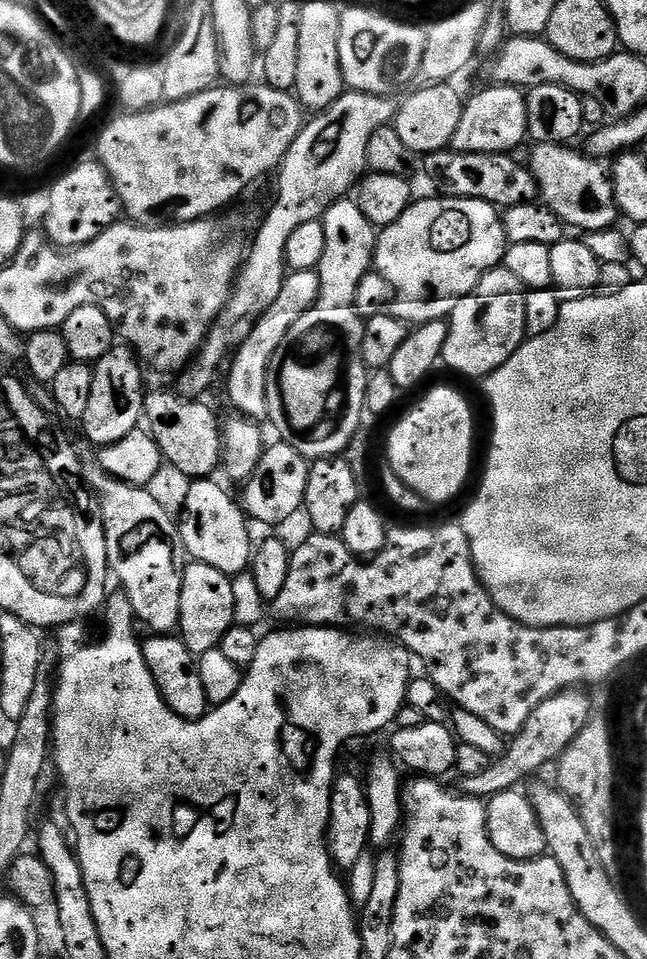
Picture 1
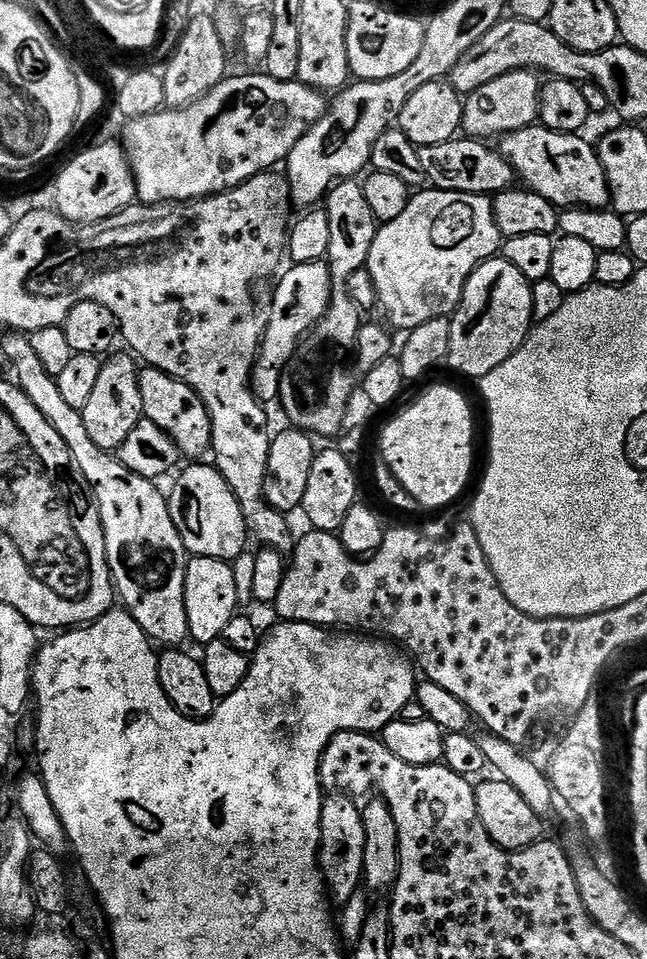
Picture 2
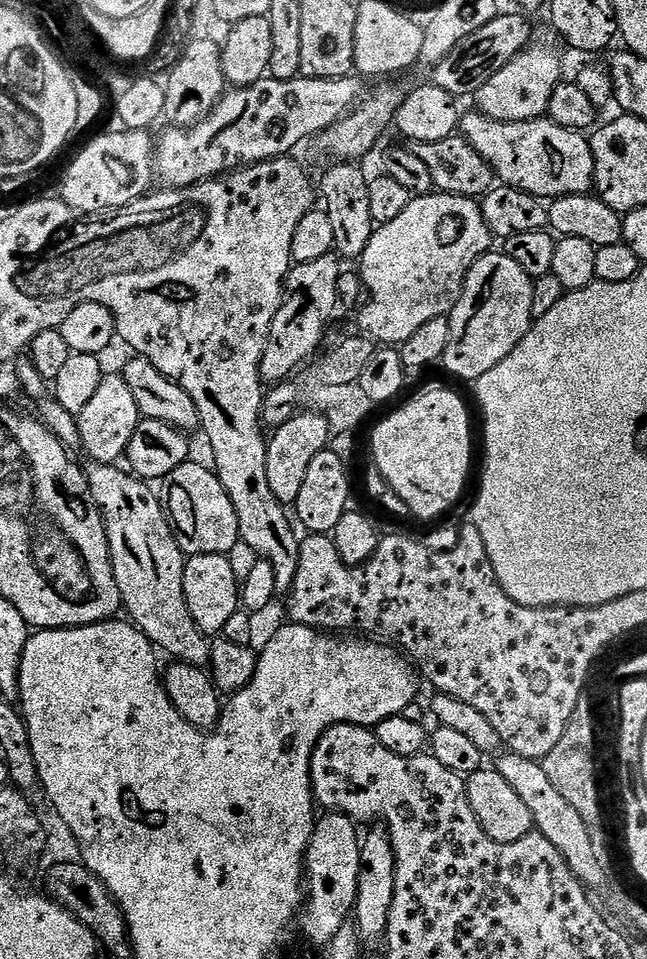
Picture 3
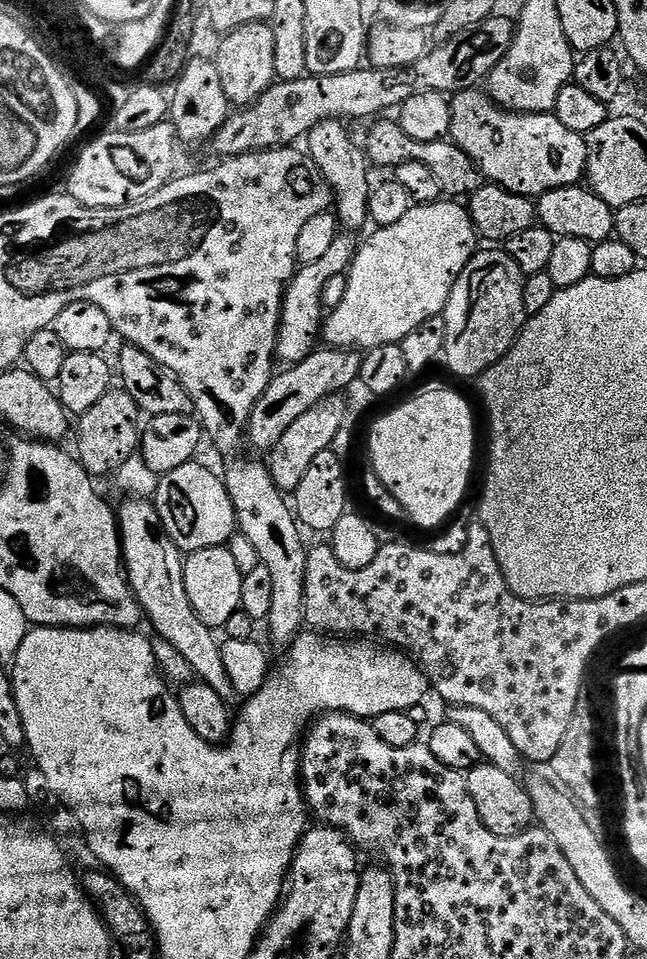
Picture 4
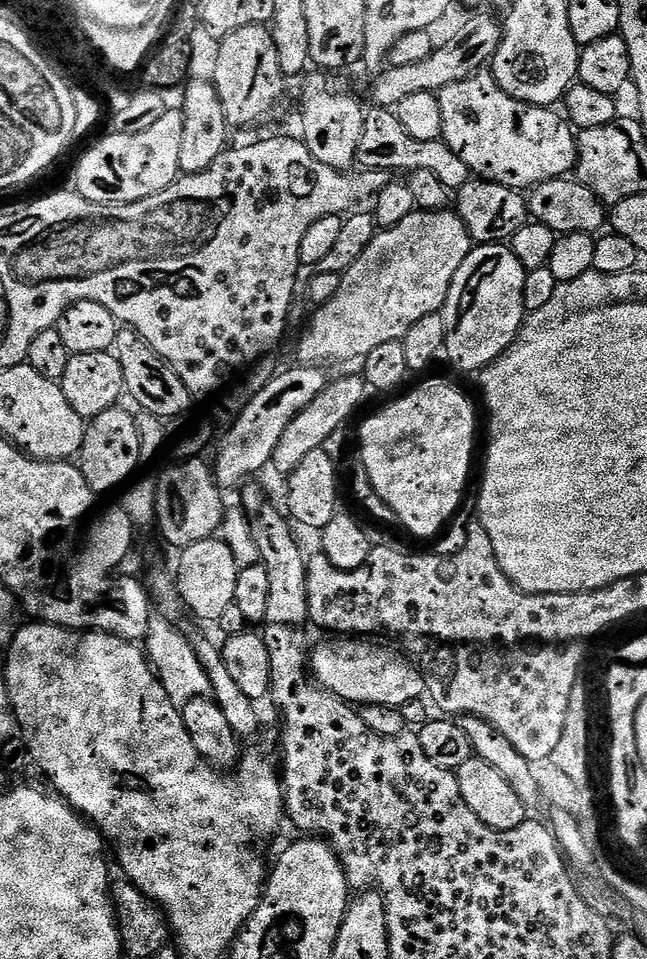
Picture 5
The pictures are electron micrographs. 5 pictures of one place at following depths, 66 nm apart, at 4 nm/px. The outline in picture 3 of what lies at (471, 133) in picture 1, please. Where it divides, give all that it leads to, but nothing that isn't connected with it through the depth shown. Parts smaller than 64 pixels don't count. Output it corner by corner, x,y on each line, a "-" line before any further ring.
533,42
516,55
482,90
474,97
475,107
483,116
494,118
498,122
526,122
539,120
545,115
550,106
550,94
561,84
560,56
552,44

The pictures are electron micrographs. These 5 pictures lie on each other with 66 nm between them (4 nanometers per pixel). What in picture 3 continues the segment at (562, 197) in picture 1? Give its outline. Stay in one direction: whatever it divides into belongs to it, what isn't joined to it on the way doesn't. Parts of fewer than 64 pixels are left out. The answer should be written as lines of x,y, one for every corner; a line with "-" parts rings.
478,110
471,111
465,111
461,115
459,131
464,139
470,142
470,146
474,146
474,150
478,150
478,154
482,154
482,158
486,158
486,162
490,162
496,179
501,185
509,188
521,188
524,192
541,198
555,198
593,191
596,182
594,154
589,137
584,132
563,128
547,118
503,124
494,118
483,116

